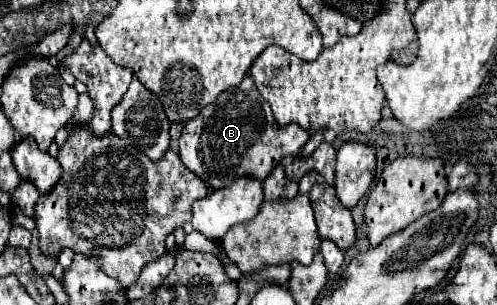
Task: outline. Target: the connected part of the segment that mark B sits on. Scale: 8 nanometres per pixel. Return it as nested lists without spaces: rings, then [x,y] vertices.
[[[250,74],[244,76],[240,86],[228,88],[214,104],[202,108],[202,112],[188,120],[180,136],[180,158],[192,172],[198,172],[210,188],[230,186],[238,176],[254,176],[264,180],[274,164],[282,162],[288,156],[302,152],[308,142],[310,132],[298,124],[280,126],[268,102],[256,90],[256,84]]]

